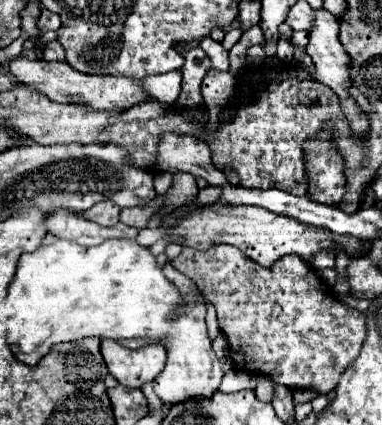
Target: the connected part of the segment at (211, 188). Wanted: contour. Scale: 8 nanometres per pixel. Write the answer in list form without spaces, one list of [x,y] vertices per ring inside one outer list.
[[[208,185],[206,189],[202,189],[202,191],[198,193],[198,201],[200,201],[202,205],[212,205],[212,203],[216,203],[216,201],[220,199],[220,193],[222,193],[222,187],[218,187],[218,185]]]

